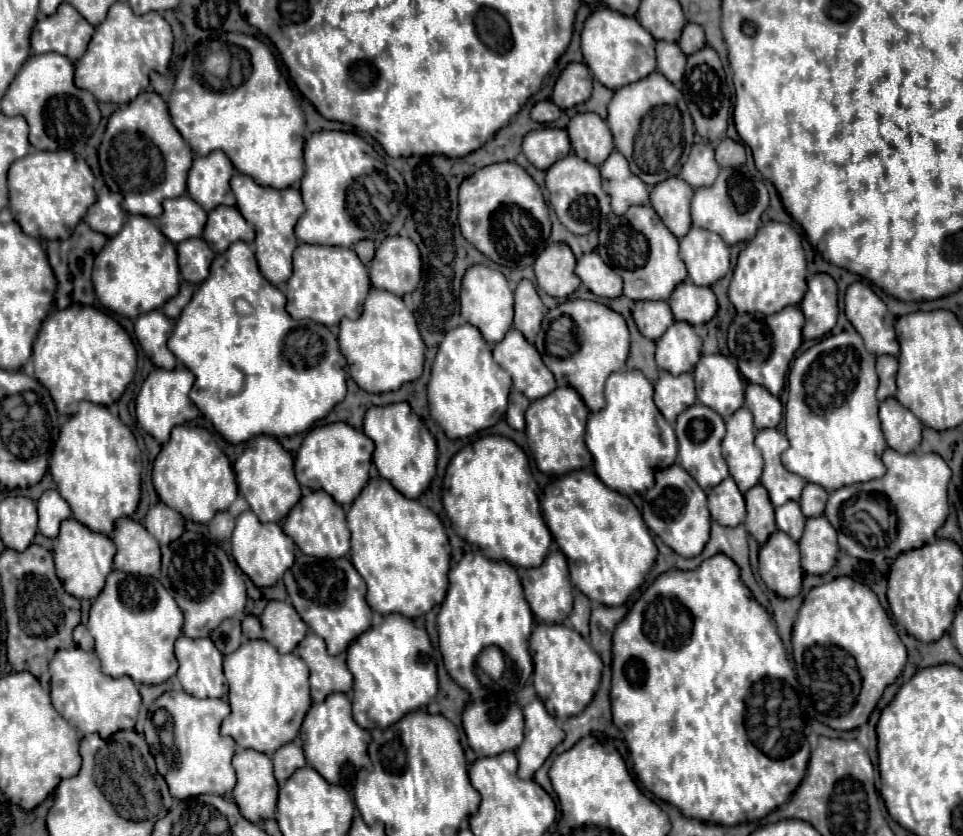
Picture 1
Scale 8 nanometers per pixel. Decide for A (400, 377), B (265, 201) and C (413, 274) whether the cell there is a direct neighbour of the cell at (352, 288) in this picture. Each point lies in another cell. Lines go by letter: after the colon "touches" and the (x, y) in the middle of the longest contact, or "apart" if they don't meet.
A: touches (361, 312)
B: touches (292, 265)
C: touches (368, 276)

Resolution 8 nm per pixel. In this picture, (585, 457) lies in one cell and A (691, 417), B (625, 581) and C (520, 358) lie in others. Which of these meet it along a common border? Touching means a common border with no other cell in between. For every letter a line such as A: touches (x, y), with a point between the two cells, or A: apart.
A: apart
B: touches (572, 471)
C: touches (544, 395)

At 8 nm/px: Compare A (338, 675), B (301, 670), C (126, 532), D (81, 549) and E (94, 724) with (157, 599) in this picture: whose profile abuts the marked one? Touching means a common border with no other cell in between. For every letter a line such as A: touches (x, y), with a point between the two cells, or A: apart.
A: apart
B: apart
C: touches (134, 574)
D: touches (103, 586)
E: touches (111, 676)

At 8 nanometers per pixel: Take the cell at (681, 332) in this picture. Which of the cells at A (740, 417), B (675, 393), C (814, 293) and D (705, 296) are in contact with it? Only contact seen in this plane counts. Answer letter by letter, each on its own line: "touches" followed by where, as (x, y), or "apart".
A: apart
B: touches (676, 375)
C: apart
D: touches (687, 323)

